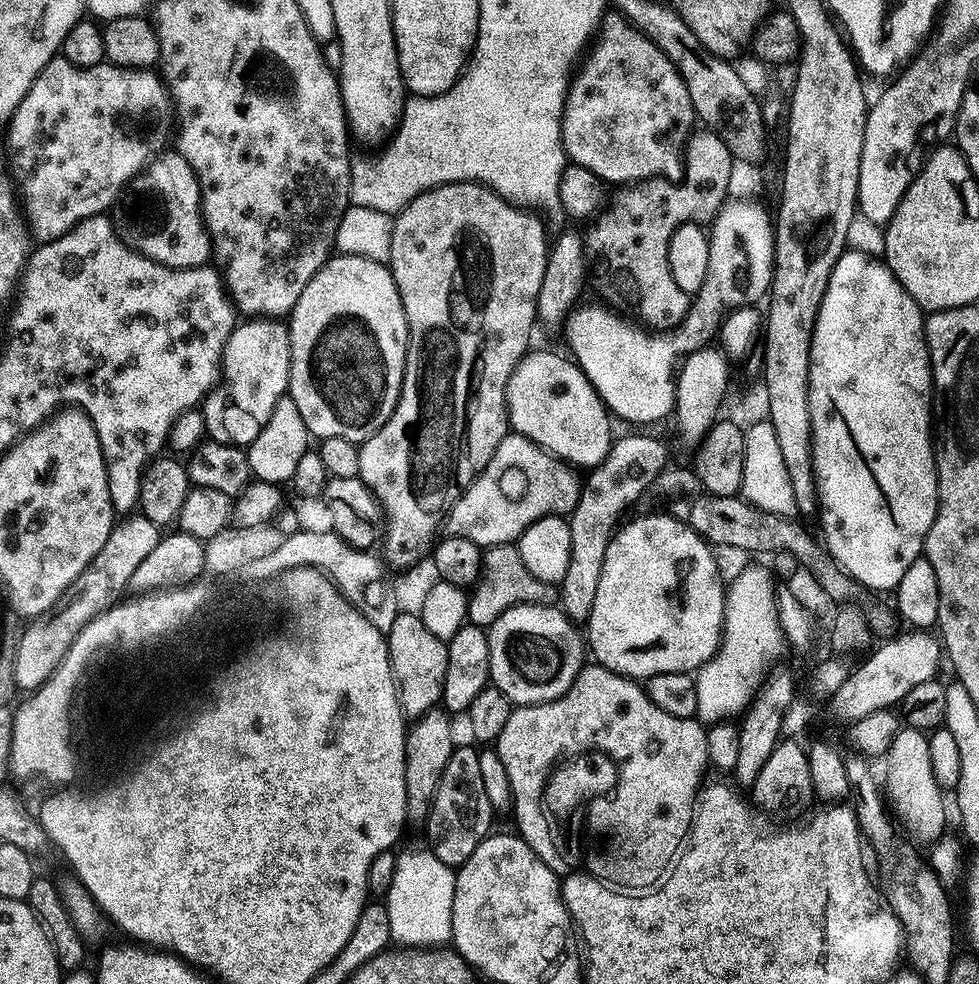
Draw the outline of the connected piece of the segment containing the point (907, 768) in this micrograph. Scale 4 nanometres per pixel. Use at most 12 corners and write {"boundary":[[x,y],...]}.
{"boundary":[[900,727],[886,753],[887,795],[917,834],[945,835],[945,793],[928,736]]}

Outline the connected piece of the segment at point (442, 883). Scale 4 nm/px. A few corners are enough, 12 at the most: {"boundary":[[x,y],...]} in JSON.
{"boundary":[[420,848],[396,857],[393,941],[452,938],[453,869]]}

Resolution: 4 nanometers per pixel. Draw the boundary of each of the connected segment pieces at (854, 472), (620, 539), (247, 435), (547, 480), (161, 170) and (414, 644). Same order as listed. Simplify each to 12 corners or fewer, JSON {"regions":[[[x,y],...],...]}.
{"regions":[[[846,250],[813,322],[818,517],[891,593],[936,517],[925,313]],[[671,514],[613,535],[586,621],[619,676],[695,673],[726,584]],[[283,319],[237,323],[205,433],[252,444],[288,391]],[[506,435],[447,509],[443,531],[519,541],[571,513],[569,465]],[[184,156],[133,175],[128,247],[168,268],[203,268],[212,242]],[[397,611],[388,671],[405,717],[441,703],[448,646]]]}

